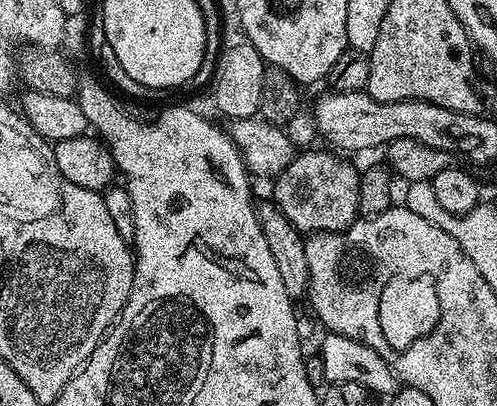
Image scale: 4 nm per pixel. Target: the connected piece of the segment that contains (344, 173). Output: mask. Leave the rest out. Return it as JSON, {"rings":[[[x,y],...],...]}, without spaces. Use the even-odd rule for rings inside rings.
{"rings":[[[318,147],[298,152],[272,182],[272,200],[302,234],[342,233],[359,217],[361,173],[349,160],[336,152],[324,153]],[[337,156],[337,157],[336,157]],[[342,157],[342,158],[341,158]]]}

